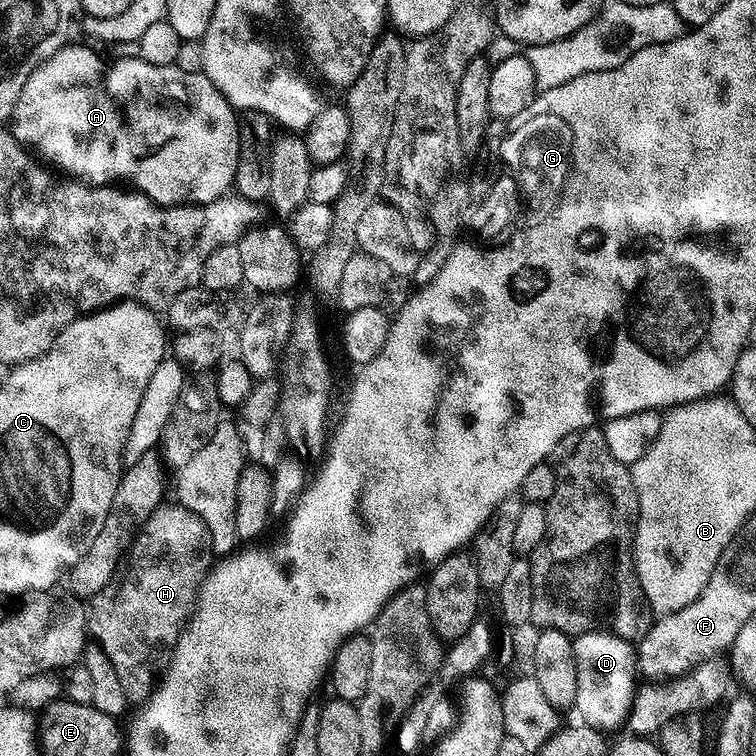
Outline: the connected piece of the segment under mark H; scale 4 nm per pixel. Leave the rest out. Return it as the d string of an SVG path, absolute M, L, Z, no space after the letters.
M178 502L168 503L161 503L154 514L146 518L132 539L132 544L126 549L114 578L110 578L110 582L106 582L98 594L91 596L87 609L88 631L114 662L118 682L122 682L122 690L126 690L126 698L132 706L143 704L152 695L152 689L156 687L158 677L172 655L172 647L178 642L180 631L192 615L192 605L196 602L202 582L208 577L214 563L212 539L208 537L202 518Z

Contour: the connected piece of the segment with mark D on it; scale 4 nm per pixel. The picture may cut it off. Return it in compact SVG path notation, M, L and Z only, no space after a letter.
M587 632L572 642L574 666L578 670L578 694L575 711L585 725L597 730L616 728L634 708L638 689L638 652L633 641L618 638L612 632Z

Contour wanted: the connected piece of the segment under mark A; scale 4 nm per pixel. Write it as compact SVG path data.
M73 42L68 47L58 50L58 54L54 54L48 60L44 60L39 66L38 70L34 70L34 74L30 74L30 78L26 78L26 86L22 86L22 94L18 94L18 106L14 106L14 114L10 121L10 131L19 144L23 144L25 148L31 150L37 157L43 158L49 165L57 164L61 173L67 174L69 177L75 178L86 184L94 184L97 186L112 186L117 182L124 182L120 180L129 180L133 189L139 190L148 196L156 204L208 204L211 200L217 200L219 196L225 195L233 187L236 179L236 167L238 166L238 138L240 137L240 126L238 123L237 109L233 108L228 100L216 89L212 83L208 81L208 77L203 74L186 74L181 68L177 68L175 64L170 66L150 66L150 62L142 59L122 60L119 58L111 61L113 64L109 66L104 72L104 60L96 52L91 52L88 48L83 48L80 42Z

